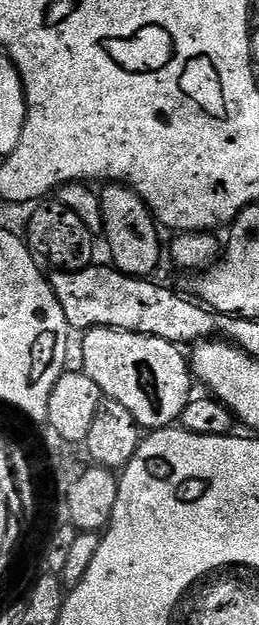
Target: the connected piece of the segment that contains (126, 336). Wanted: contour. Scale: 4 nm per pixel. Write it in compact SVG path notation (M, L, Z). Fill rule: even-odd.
M93 327L84 332L82 339L85 340L81 343L80 366L85 375L99 385L104 398L119 401L119 405L125 406L143 429L172 427L180 420L183 409L194 394L195 380L191 374L190 360L178 344L150 335L136 335L133 331L116 331L114 327Z

